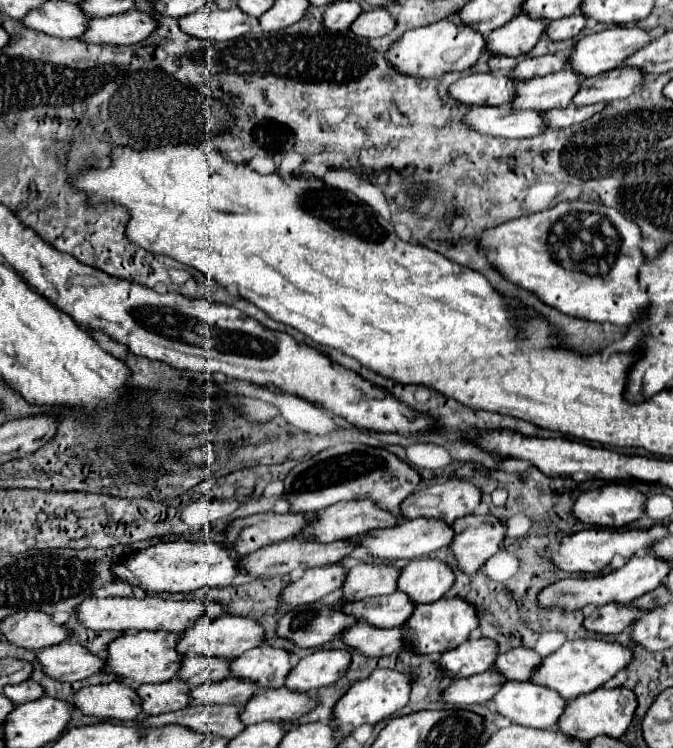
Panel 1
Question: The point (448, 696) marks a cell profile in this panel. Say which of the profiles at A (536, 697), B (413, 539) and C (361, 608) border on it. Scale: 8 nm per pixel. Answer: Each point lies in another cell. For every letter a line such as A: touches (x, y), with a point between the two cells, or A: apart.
A: touches (498, 689)
B: apart
C: apart

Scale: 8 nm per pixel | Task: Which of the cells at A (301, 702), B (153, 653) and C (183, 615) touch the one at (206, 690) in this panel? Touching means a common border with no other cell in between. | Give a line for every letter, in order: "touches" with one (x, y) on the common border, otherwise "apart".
A: touches (250, 698)
B: apart
C: apart

